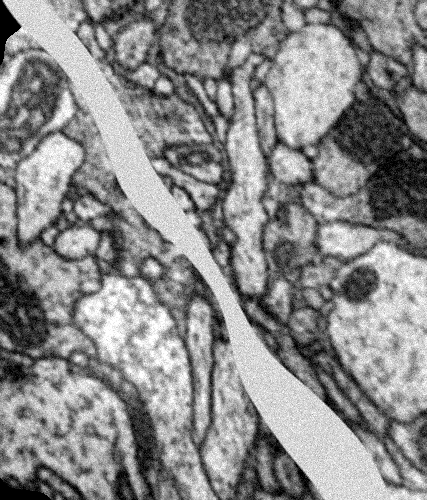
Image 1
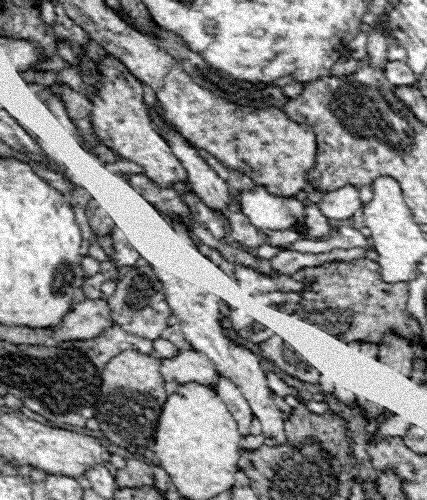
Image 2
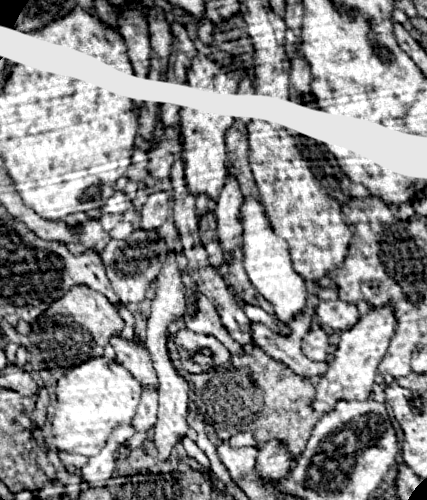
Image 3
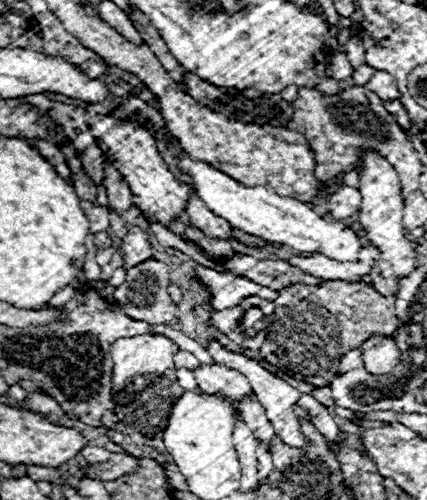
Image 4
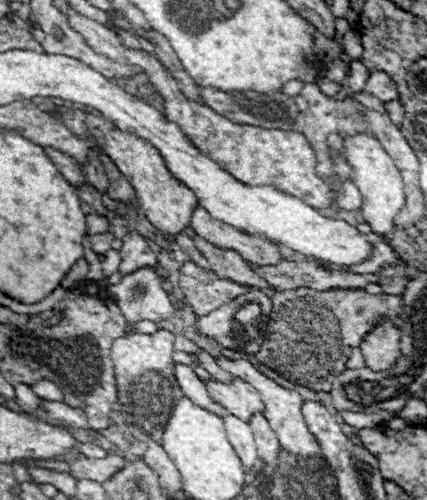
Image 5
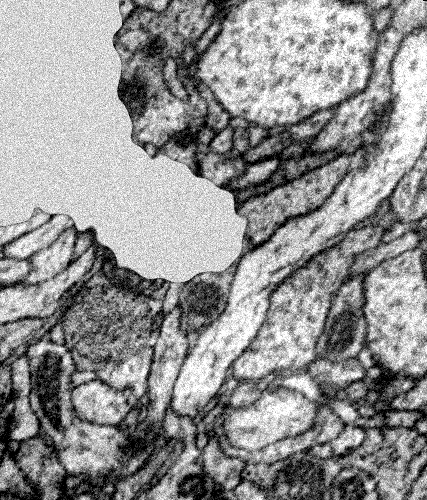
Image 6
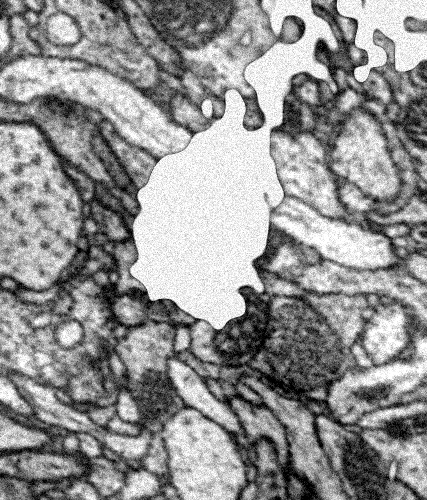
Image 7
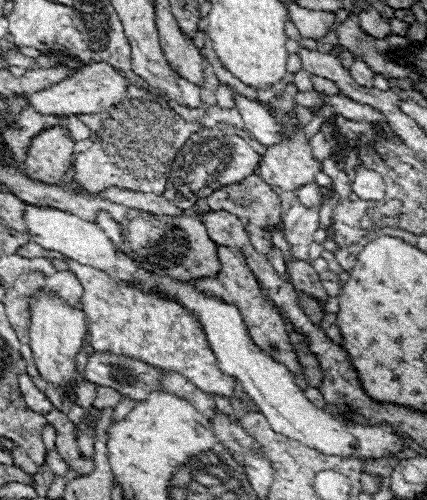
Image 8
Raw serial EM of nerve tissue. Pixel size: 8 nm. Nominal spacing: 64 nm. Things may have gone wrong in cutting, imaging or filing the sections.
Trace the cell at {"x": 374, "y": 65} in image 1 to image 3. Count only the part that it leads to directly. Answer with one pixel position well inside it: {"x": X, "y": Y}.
{"x": 12, "y": 377}

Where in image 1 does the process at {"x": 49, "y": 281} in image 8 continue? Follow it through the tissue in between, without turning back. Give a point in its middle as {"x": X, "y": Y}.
{"x": 81, "y": 241}

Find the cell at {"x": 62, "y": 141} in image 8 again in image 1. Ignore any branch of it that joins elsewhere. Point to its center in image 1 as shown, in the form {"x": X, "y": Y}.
{"x": 129, "y": 49}

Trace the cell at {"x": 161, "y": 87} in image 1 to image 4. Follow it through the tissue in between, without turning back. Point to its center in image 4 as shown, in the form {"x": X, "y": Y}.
{"x": 353, "y": 360}

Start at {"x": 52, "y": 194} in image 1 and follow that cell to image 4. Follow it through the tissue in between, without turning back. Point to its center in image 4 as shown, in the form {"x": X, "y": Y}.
{"x": 381, "y": 215}

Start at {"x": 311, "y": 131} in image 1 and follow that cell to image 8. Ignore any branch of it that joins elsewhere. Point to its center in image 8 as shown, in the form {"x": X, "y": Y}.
{"x": 247, "y": 22}

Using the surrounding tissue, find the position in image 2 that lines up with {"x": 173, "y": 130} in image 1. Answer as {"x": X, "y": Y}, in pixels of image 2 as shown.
{"x": 319, "y": 317}

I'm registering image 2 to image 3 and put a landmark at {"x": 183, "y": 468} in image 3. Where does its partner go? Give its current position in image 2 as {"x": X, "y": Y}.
{"x": 308, "y": 440}

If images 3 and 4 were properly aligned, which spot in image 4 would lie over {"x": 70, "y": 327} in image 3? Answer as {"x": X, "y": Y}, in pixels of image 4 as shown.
{"x": 139, "y": 386}

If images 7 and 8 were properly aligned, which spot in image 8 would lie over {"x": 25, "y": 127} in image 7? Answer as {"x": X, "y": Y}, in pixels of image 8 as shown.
{"x": 386, "y": 395}

